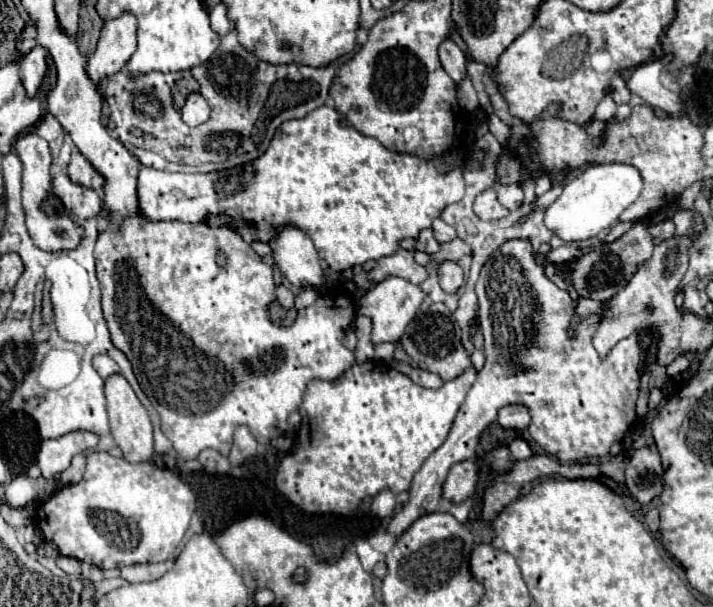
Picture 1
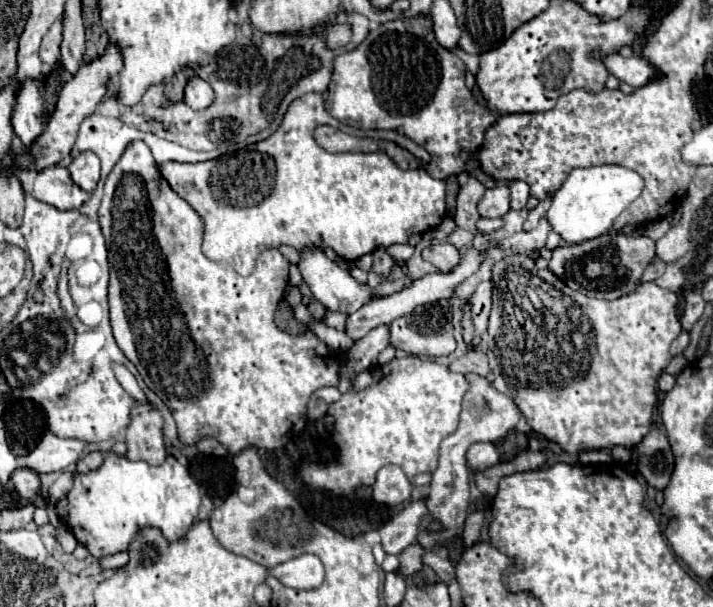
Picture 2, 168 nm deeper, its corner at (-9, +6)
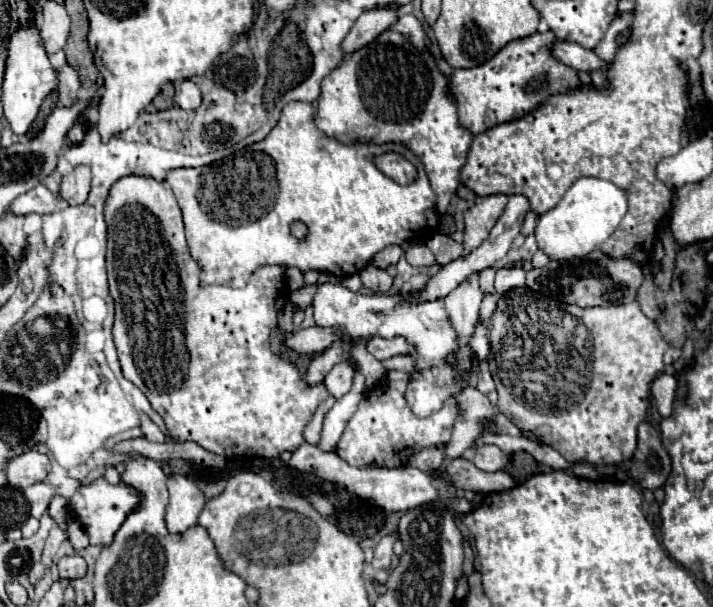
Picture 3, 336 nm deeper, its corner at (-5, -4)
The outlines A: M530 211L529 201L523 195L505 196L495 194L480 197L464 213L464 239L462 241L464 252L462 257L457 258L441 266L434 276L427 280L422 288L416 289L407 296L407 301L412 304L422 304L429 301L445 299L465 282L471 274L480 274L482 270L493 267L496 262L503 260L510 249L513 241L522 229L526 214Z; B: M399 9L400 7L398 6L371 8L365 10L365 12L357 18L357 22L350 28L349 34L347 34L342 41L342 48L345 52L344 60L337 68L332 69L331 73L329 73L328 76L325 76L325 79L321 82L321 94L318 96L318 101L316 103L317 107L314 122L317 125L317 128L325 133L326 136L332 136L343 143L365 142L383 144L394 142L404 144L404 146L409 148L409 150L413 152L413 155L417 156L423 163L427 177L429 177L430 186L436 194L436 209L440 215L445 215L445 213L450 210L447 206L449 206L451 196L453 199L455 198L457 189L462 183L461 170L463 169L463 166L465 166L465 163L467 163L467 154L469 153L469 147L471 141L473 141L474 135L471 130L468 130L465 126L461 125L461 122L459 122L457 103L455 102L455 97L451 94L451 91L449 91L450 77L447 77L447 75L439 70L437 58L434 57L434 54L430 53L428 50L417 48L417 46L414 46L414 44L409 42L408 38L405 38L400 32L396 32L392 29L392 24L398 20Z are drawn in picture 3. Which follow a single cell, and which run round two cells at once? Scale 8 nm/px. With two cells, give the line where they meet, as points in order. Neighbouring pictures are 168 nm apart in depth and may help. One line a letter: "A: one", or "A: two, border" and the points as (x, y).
A: two, border (508, 197), (504, 210), (484, 240), (463, 255)
B: two, border (391, 28), (388, 27), (374, 39), (345, 57)

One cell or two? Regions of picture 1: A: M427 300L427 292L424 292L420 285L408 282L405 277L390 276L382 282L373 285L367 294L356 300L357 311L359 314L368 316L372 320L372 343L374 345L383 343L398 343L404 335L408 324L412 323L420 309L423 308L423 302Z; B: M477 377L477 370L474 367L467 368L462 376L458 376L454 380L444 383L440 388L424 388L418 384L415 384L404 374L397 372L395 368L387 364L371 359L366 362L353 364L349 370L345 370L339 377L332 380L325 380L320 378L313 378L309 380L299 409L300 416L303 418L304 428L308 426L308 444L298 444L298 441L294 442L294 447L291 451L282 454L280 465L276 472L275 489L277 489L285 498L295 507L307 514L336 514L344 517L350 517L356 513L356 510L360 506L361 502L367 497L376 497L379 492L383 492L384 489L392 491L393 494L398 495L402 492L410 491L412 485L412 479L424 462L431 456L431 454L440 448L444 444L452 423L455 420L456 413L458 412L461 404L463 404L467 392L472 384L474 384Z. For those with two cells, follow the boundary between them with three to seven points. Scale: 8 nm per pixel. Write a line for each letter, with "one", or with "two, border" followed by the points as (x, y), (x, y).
A: one
B: one

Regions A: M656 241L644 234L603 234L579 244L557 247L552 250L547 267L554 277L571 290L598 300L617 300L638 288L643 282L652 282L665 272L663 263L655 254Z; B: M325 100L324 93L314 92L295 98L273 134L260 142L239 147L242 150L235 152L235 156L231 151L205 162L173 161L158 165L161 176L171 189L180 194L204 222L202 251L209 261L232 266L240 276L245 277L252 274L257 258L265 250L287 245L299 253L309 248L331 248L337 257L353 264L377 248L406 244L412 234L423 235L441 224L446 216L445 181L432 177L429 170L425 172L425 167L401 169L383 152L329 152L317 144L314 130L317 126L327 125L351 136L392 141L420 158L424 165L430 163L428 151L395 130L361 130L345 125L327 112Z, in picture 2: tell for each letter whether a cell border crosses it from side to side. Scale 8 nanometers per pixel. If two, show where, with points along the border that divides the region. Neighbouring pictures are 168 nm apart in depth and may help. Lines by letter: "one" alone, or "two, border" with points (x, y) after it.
A: two, border (655, 254), (648, 261), (640, 277), (641, 282)
B: one

